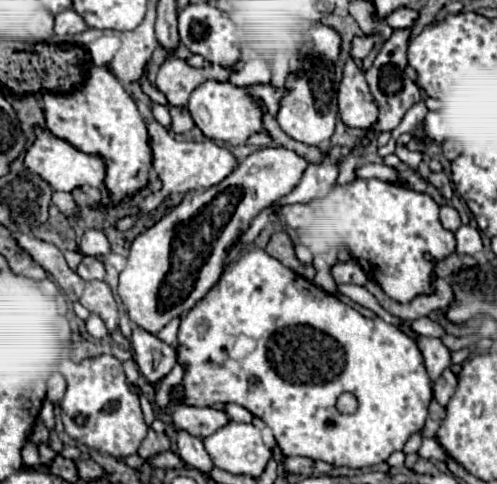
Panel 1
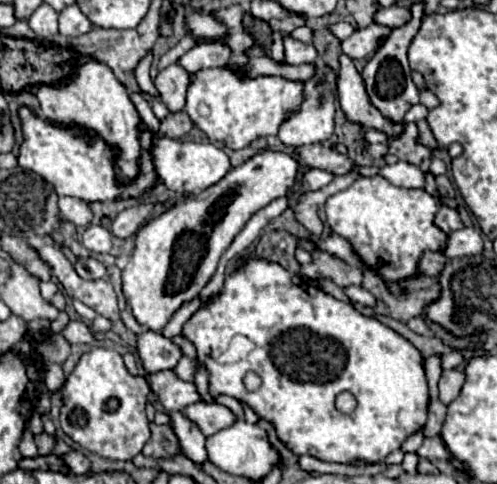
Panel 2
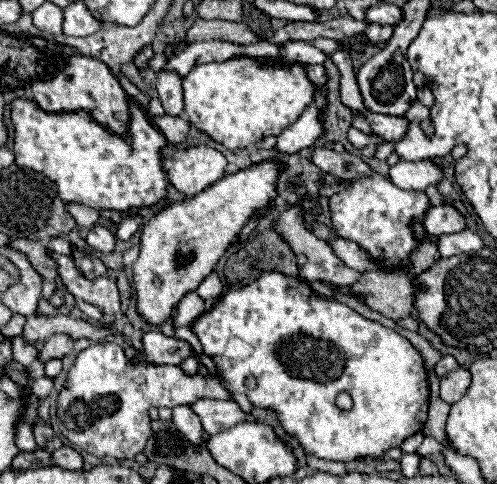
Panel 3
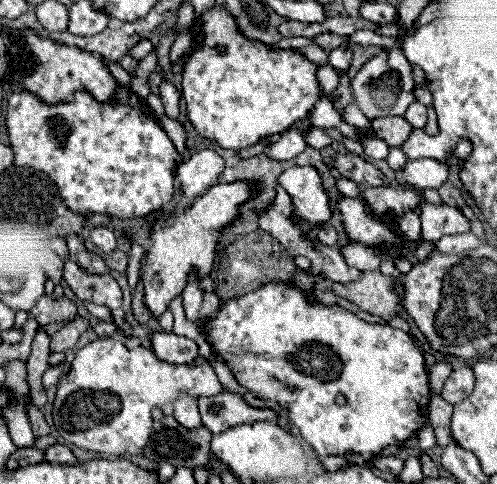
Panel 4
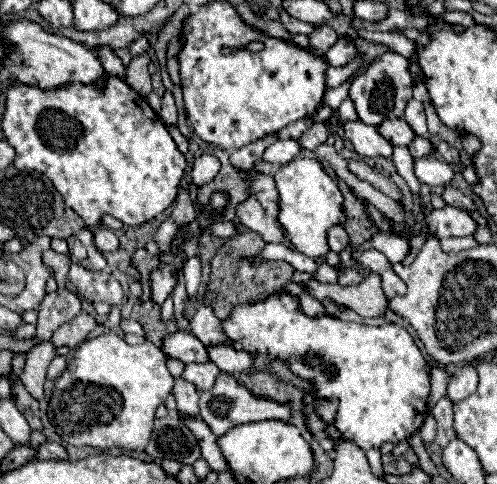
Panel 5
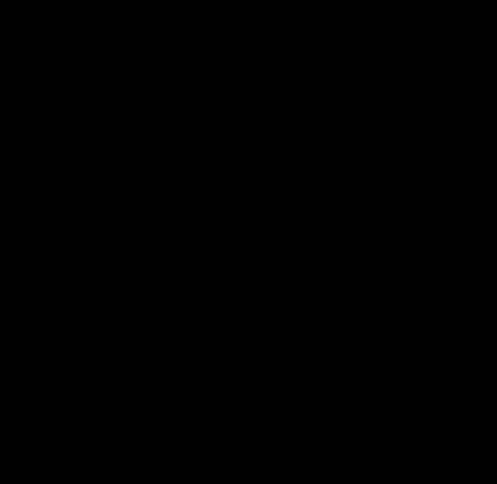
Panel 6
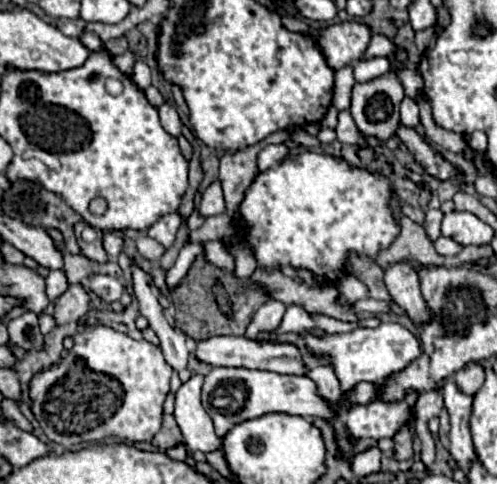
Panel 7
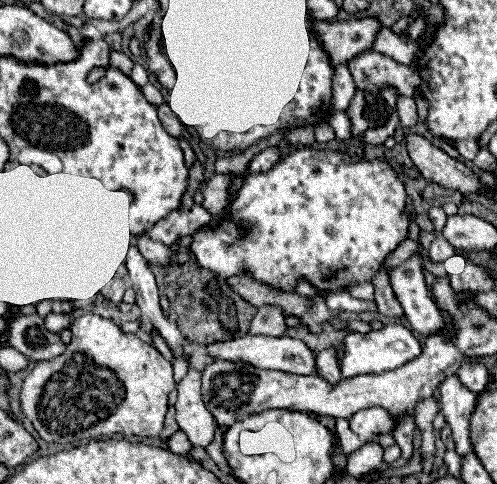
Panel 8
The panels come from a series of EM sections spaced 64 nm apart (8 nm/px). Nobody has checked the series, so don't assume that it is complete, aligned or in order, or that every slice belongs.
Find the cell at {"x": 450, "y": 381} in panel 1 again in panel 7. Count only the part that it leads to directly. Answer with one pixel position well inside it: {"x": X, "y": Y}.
{"x": 469, "y": 381}

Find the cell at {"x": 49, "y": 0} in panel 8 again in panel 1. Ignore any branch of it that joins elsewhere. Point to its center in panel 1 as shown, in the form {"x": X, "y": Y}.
{"x": 41, "y": 26}

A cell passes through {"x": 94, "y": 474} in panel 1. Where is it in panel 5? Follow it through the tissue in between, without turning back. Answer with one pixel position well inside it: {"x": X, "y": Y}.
{"x": 51, "y": 451}

